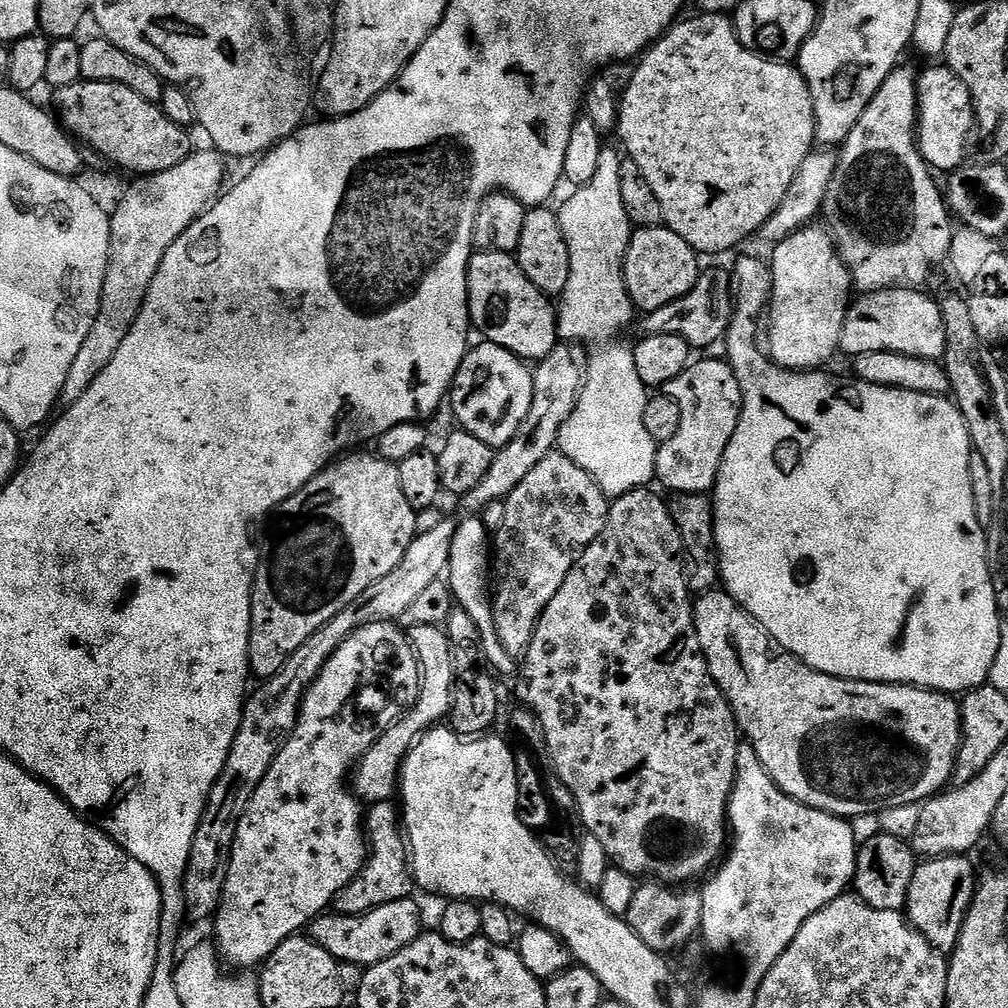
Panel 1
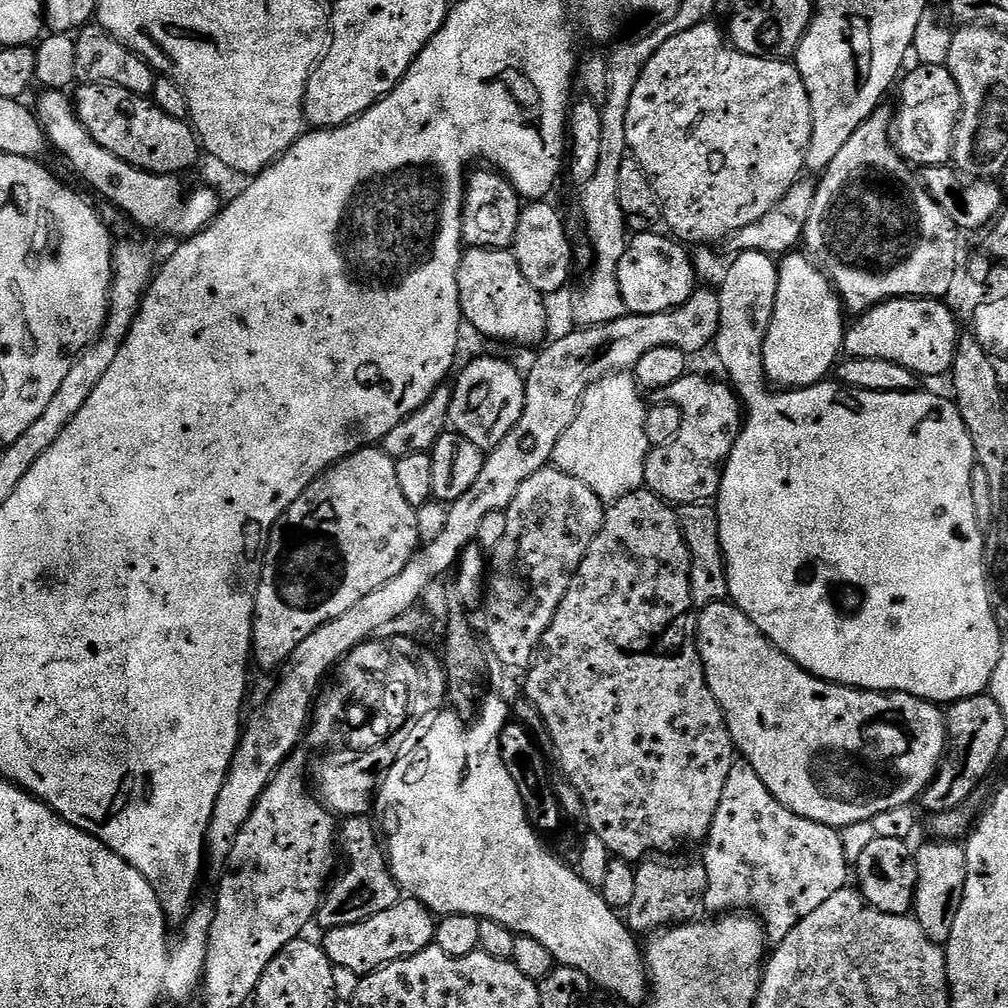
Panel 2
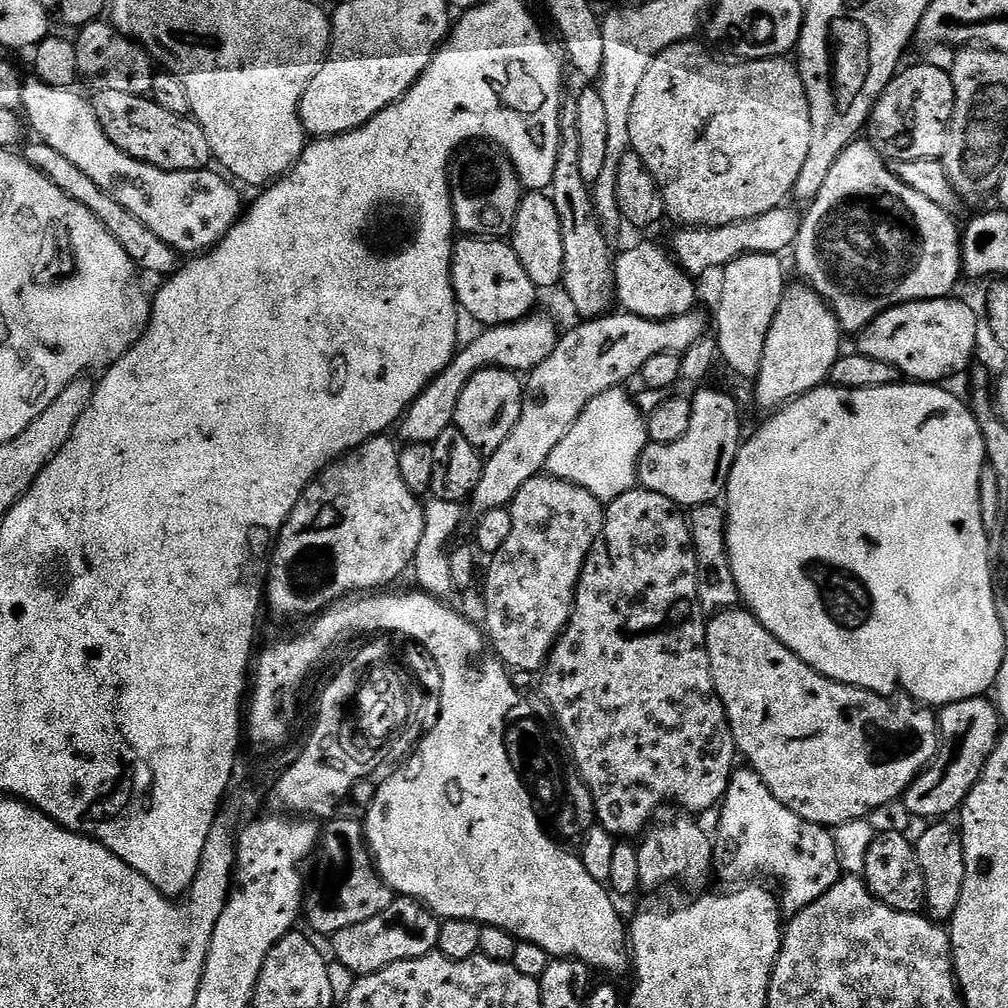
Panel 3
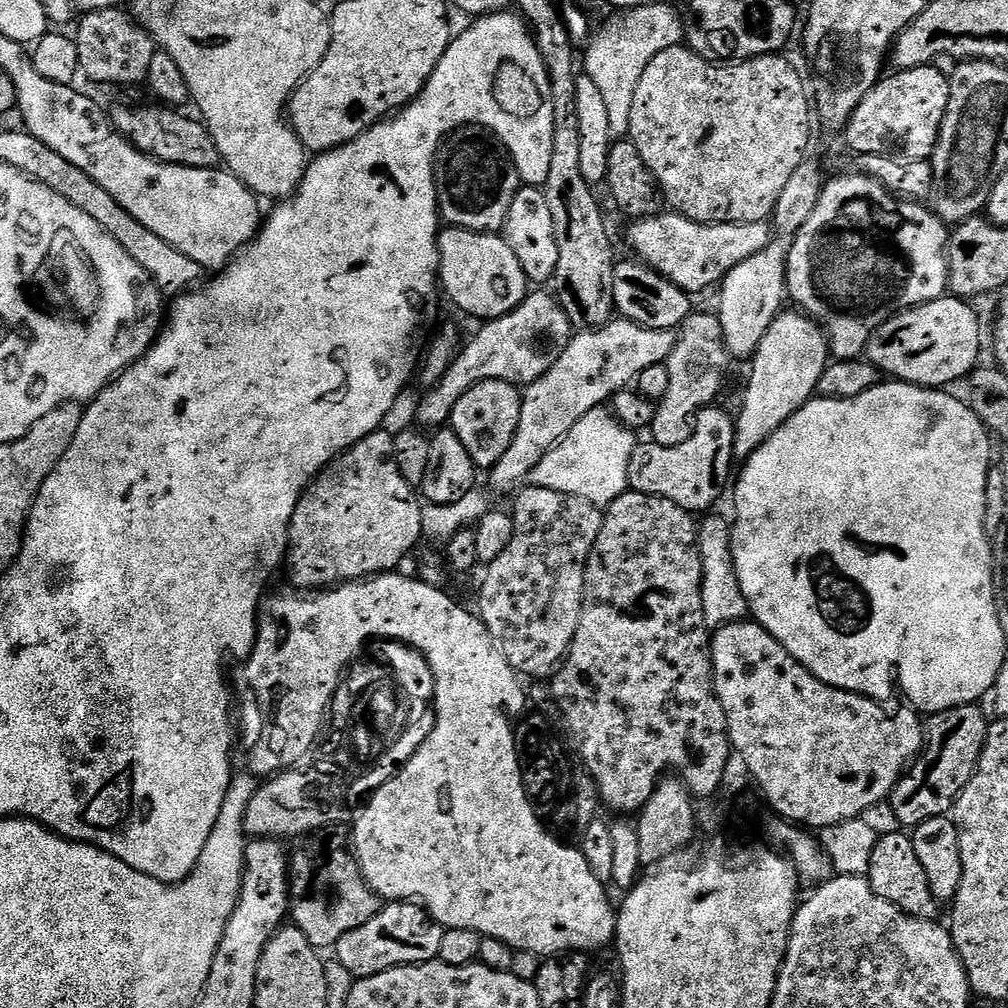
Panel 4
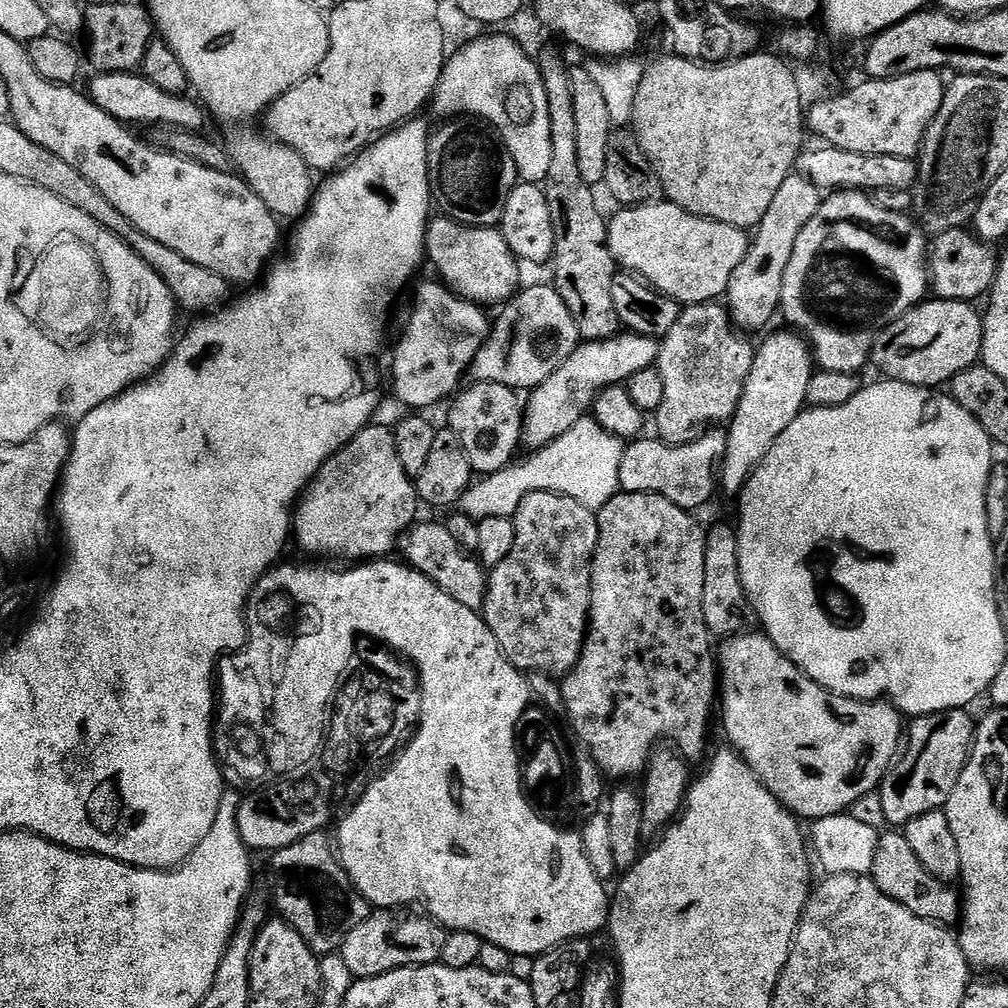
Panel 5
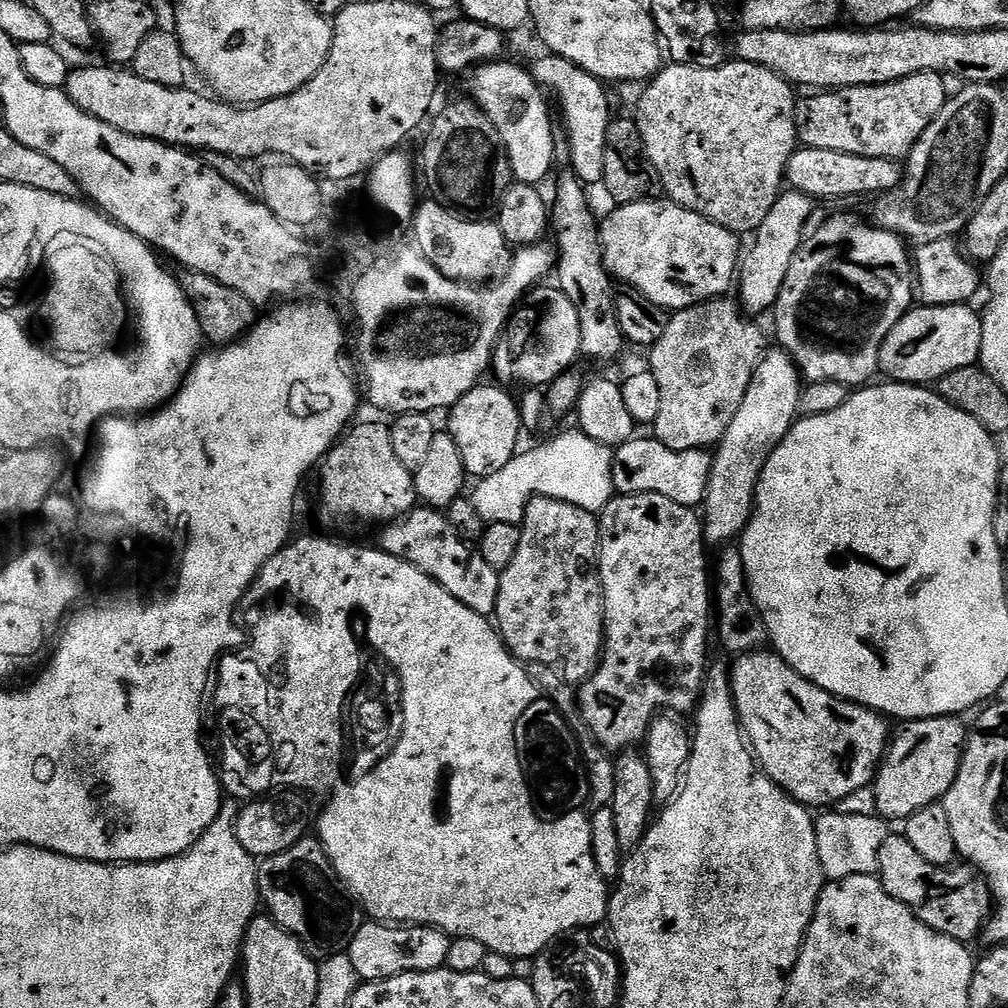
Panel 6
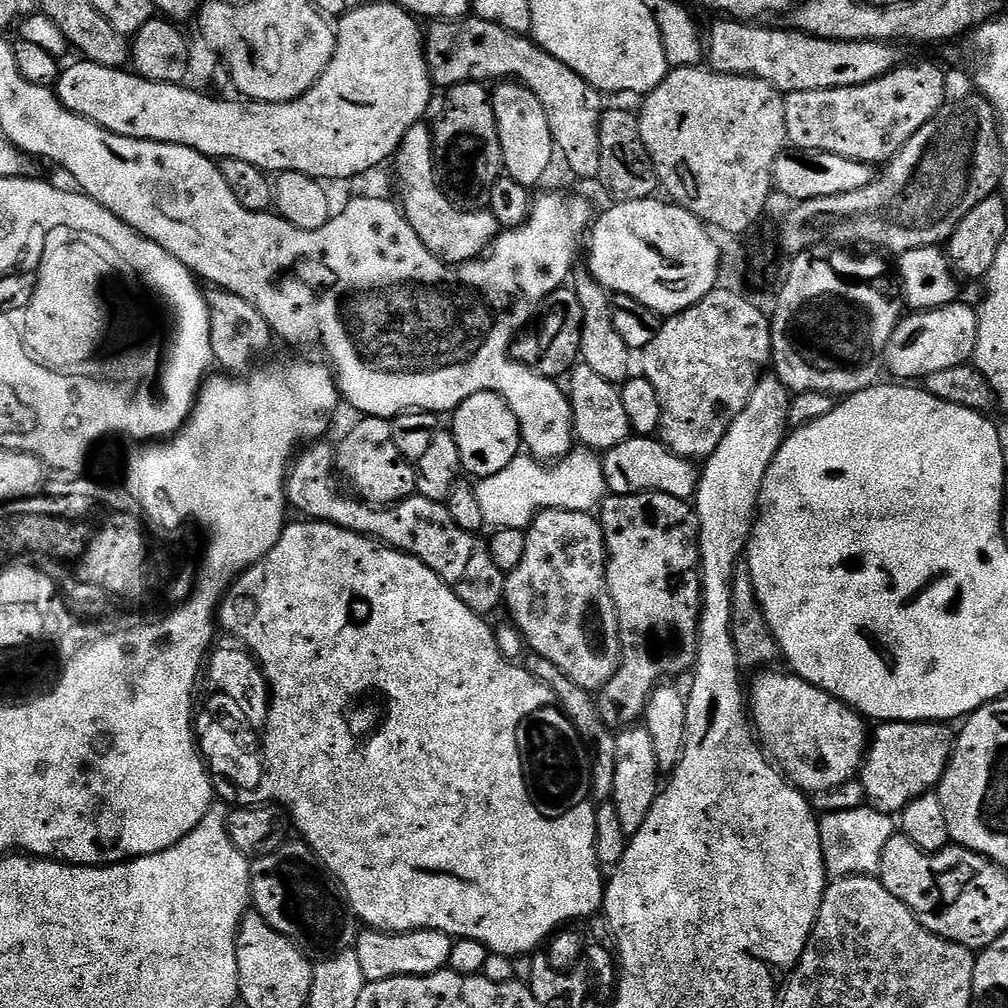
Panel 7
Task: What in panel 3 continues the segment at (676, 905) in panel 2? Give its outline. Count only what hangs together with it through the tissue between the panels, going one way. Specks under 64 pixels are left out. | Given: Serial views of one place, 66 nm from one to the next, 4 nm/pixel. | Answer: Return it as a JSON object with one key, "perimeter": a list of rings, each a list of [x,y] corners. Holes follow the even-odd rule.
{"perimeter":[[[679,814],[669,820],[653,823],[643,833],[636,853],[638,854],[638,878],[640,888],[660,888],[667,880],[681,880],[692,894],[705,891],[708,879],[714,876],[714,861],[712,859],[713,837],[700,829],[695,815]]]}

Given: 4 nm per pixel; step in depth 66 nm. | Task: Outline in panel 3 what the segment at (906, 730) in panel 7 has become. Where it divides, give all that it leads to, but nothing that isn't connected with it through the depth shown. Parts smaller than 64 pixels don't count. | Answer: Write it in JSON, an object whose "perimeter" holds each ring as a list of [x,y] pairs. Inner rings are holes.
{"perimeter":[[[984,696],[966,698],[962,702],[945,704],[938,712],[938,735],[940,746],[936,750],[936,757],[932,763],[916,777],[916,781],[909,786],[902,797],[902,803],[913,818],[920,816],[932,816],[928,818],[948,818],[948,815],[955,813],[970,794],[970,790],[978,782],[983,774],[986,762],[994,750],[997,740],[1002,735],[1002,721],[1000,713],[996,711],[996,705],[991,699]]]}

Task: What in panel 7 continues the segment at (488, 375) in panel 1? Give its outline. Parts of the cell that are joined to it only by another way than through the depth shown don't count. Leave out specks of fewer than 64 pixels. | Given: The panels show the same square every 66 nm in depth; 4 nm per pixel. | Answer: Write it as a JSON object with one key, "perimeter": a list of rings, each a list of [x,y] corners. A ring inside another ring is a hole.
{"perimeter":[[[493,392],[474,394],[466,398],[451,413],[450,431],[454,442],[458,442],[460,467],[475,478],[483,478],[490,474],[498,474],[498,470],[506,470],[514,458],[521,455],[520,423],[514,418],[514,410],[510,410],[507,400]]]}

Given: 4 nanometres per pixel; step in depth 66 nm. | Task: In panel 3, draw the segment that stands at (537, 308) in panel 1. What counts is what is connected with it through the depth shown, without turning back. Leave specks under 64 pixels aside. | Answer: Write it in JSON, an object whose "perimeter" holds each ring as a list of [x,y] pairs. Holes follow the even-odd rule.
{"perimeter":[[[460,238],[455,241],[452,250],[452,289],[456,291],[456,302],[480,323],[480,326],[512,324],[515,320],[523,320],[533,311],[538,289],[526,270],[522,270],[522,262],[518,262],[518,254],[514,254],[511,243],[504,240],[485,240],[483,238]]]}

